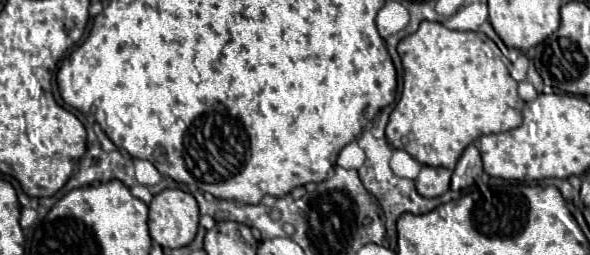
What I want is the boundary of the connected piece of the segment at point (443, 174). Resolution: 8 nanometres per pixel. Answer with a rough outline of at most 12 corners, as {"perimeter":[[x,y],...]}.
{"perimeter":[[423,166],[415,180],[421,196],[449,190],[451,170]]}

